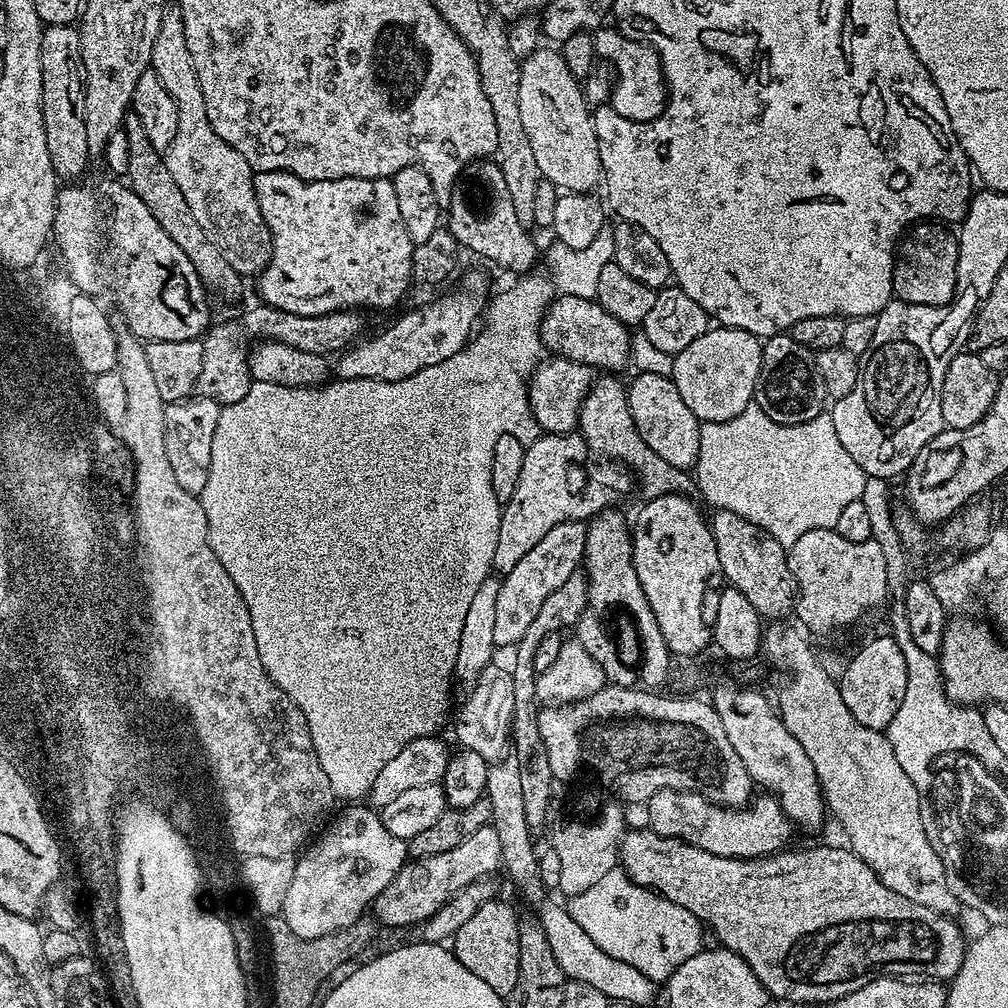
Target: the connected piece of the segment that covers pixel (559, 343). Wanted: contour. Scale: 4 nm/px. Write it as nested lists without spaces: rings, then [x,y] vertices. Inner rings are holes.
[[[560,296],[553,299],[544,317],[543,327],[547,339],[556,343],[556,348],[560,351],[557,353],[565,360],[589,364],[593,370],[608,368],[611,364],[616,368],[629,367],[632,340],[629,325],[618,322],[618,318],[614,318],[614,314],[610,314],[595,299],[587,296]]]

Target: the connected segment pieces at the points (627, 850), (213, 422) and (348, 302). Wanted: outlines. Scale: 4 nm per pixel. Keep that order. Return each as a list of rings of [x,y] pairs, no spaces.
[[[641,826],[633,830],[625,831],[621,836],[618,845],[618,860],[622,865],[622,870],[627,874],[629,880],[638,886],[649,888],[658,896],[664,896],[670,902],[690,910],[705,925],[712,927],[712,932],[717,936],[719,943],[728,948],[734,954],[738,954],[748,963],[750,970],[762,982],[762,986],[767,990],[769,997],[780,1000],[789,1000],[792,1004],[820,1004],[826,1006],[831,1000],[842,998],[846,994],[854,994],[854,990],[862,990],[870,982],[874,982],[883,976],[895,976],[897,978],[923,978],[937,982],[950,982],[958,974],[958,970],[964,961],[966,951],[966,936],[960,933],[960,928],[955,924],[952,916],[943,916],[941,912],[930,910],[926,906],[918,906],[910,898],[902,898],[902,894],[894,894],[890,886],[886,886],[858,858],[847,846],[841,848],[804,848],[801,852],[788,852],[781,850],[774,852],[770,856],[761,856],[758,860],[735,860],[734,858],[722,858],[710,854],[706,850],[698,850],[698,846],[683,844],[680,840],[675,840],[669,836],[660,836],[647,826]]]
[[[200,396],[164,405],[164,437],[166,458],[174,469],[174,478],[182,490],[198,494],[206,486],[210,474],[210,446],[214,446],[214,426],[218,426],[221,405],[210,398]]]
[[[256,172],[252,185],[272,235],[272,258],[258,276],[263,303],[290,310],[290,314],[321,316],[327,312],[392,308],[403,298],[408,284],[413,283],[414,245],[406,234],[391,179],[303,180],[293,172]]]

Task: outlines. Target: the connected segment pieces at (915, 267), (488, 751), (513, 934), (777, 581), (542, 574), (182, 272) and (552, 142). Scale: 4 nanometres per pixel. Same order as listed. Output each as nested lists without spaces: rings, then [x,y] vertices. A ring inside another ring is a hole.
[[[922,222],[915,225],[899,243],[892,273],[893,295],[907,304],[944,307],[956,295],[959,241],[953,233],[951,235],[942,229],[945,227],[931,224]]]
[[[493,662],[484,667],[476,683],[471,685],[469,692],[472,693],[461,706],[460,717],[456,720],[459,747],[475,750],[490,762],[499,761],[509,751],[512,711],[515,708],[512,673],[507,667],[499,668],[498,664]]]
[[[494,899],[489,904],[484,904],[478,909],[466,926],[458,930],[451,941],[451,951],[456,953],[458,962],[470,970],[470,974],[478,974],[494,994],[508,997],[514,990],[514,982],[518,980],[518,912],[508,904],[500,904],[499,899]]]
[[[725,508],[713,511],[711,514],[713,516],[710,516],[710,527],[712,537],[716,539],[718,546],[718,562],[723,579],[744,594],[761,617],[768,620],[782,620],[789,617],[795,609],[799,596],[797,580],[788,566],[786,549],[766,530],[742,518],[742,514],[734,514]]]
[[[580,522],[554,526],[554,530],[550,530],[550,534],[546,534],[546,538],[542,538],[542,542],[538,542],[538,546],[500,580],[498,602],[494,606],[494,642],[497,646],[515,646],[537,617],[542,602],[581,567],[585,531],[585,525]]]
[[[121,186],[112,192],[118,203],[112,208],[112,221],[108,224],[108,240],[112,243],[112,252],[116,255],[116,304],[124,315],[127,331],[141,342],[165,340],[166,342],[182,342],[183,340],[199,340],[210,327],[208,320],[209,293],[206,291],[200,275],[194,270],[194,262],[182,254],[182,246],[158,226],[158,218],[146,210],[146,202],[138,198],[131,188]]]
[[[540,46],[535,52],[522,60],[520,81],[518,82],[518,107],[522,113],[522,126],[526,129],[526,138],[534,149],[534,158],[538,162],[541,177],[556,185],[557,189],[568,194],[588,194],[592,187],[602,180],[598,138],[594,134],[594,122],[590,105],[585,99],[581,81],[566,64],[563,51],[556,52],[552,46]]]

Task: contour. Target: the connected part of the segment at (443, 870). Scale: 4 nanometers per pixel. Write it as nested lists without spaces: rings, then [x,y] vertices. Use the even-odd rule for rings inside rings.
[[[485,826],[475,830],[474,834],[452,850],[420,859],[409,859],[399,874],[376,895],[375,919],[385,929],[404,928],[407,924],[418,926],[429,920],[454,894],[458,894],[462,886],[470,886],[470,882],[483,880],[496,874],[492,872],[501,871],[501,858],[502,842],[498,842],[498,834],[494,829]]]

